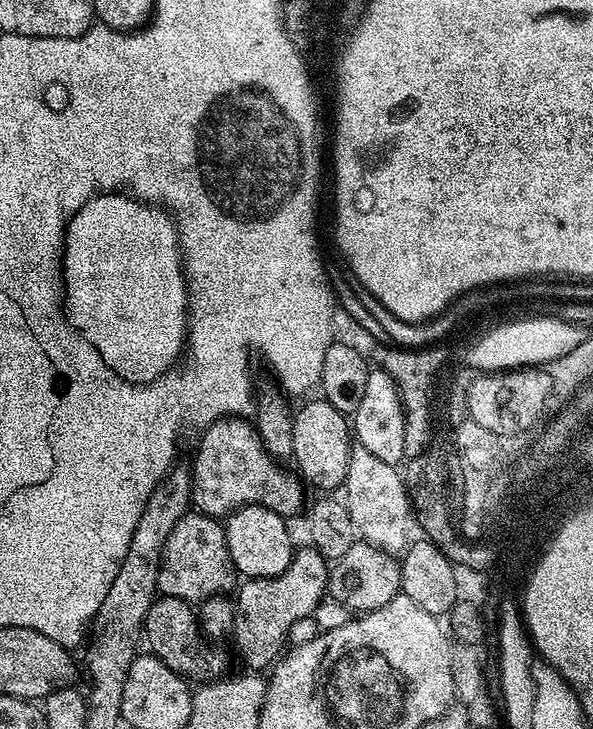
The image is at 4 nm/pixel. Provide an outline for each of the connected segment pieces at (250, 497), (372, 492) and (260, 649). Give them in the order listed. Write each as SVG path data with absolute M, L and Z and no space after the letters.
M228 418L203 429L204 437L190 463L192 508L203 516L227 518L246 504L260 504L285 518L298 515L304 508L305 485L301 477L277 463L264 449L255 427L244 422L240 418Z
M353 445L347 478L344 483L344 503L359 537L385 552L401 553L406 542L417 539L416 516L408 501L401 473L391 464L375 458L365 447Z
M306 546L300 552L297 551L292 557L290 566L282 570L282 574L271 576L270 578L248 578L243 581L244 585L240 588L240 593L234 596L236 605L236 617L232 623L231 643L236 643L236 652L244 659L245 669L265 670L271 669L277 663L278 657L285 651L288 644L288 631L297 627L301 622L315 613L321 600L325 599L328 591L328 574L330 564L323 554L316 547Z

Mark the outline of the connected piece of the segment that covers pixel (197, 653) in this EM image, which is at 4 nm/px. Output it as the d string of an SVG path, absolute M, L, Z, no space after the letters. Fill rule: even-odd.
M161 595L153 600L144 619L143 639L148 640L151 655L158 657L170 670L179 672L185 678L197 676L200 682L211 682L223 677L228 668L228 656L220 646L209 646L198 631L198 616L193 605L186 600ZM204 644L205 645L204 645ZM212 647L212 648L207 648Z

